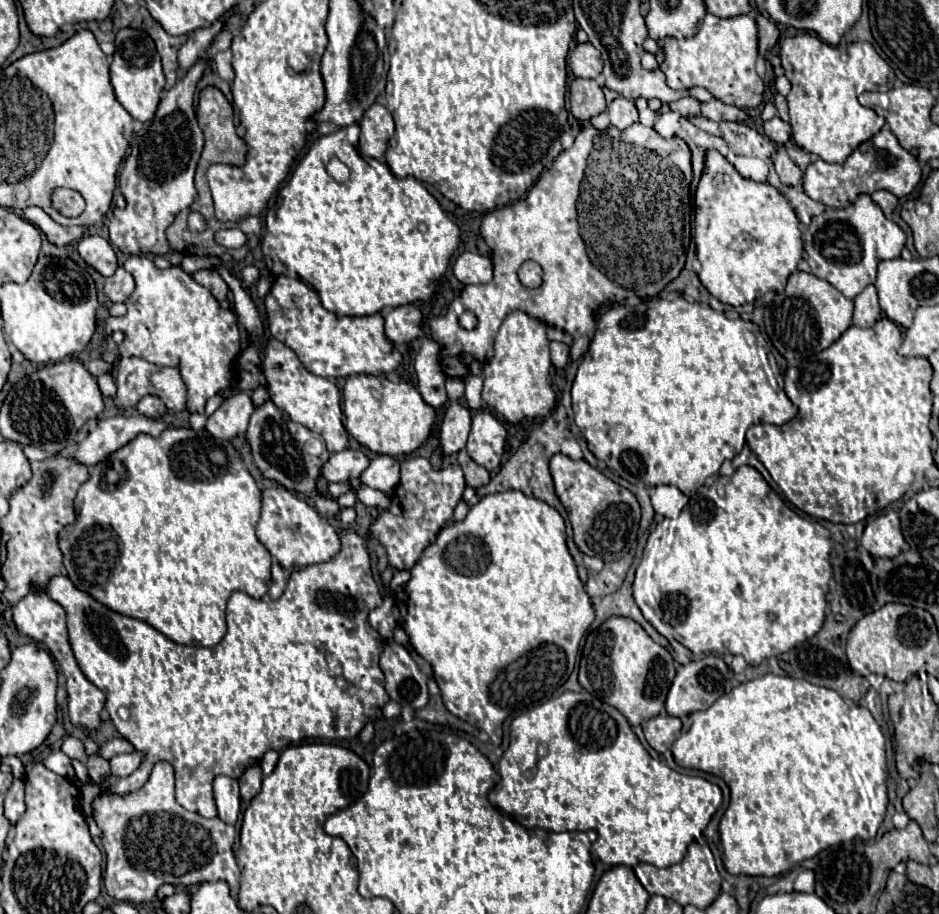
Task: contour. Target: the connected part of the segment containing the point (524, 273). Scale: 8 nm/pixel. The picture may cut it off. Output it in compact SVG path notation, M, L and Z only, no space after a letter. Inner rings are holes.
M534 261L522 263L522 267L518 269L518 279L528 289L540 287L540 283L542 283L542 269L540 269L540 265L534 263Z

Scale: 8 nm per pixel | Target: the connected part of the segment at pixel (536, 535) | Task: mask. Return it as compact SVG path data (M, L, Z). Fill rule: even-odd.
M520 491L486 495L474 507L470 507L464 521L456 521L456 523L452 521L452 523L444 525L438 533L438 539L424 551L424 557L420 557L420 561L412 567L410 581L404 587L404 591L398 595L398 607L402 611L402 627L408 633L412 647L416 649L418 655L422 655L432 665L434 679L440 687L442 701L444 701L446 709L450 713L454 713L456 717L468 721L470 725L486 731L492 745L502 743L502 723L508 715L528 709L528 707L534 707L536 703L550 699L554 695L554 691L566 683L566 679L570 677L570 673L574 669L580 639L582 639L584 631L590 627L590 623L594 621L594 609L592 609L590 597L584 591L584 585L582 585L578 571L576 571L576 563L566 547L564 519L560 517L560 513L556 509L552 509L550 505L544 505L544 501L536 501L534 497L526 497Z

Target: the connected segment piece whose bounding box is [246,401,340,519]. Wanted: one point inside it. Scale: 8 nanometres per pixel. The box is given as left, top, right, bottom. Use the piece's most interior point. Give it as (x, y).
(286, 452)

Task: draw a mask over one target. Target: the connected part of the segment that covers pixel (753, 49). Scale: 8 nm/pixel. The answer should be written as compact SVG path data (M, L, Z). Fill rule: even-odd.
M706 13L702 29L690 39L660 39L664 51L664 61L660 63L666 83L672 89L690 89L704 87L716 99L736 105L736 107L756 107L762 101L764 83L756 73L758 59L758 27L750 15L738 15L730 19L720 19L712 13Z

